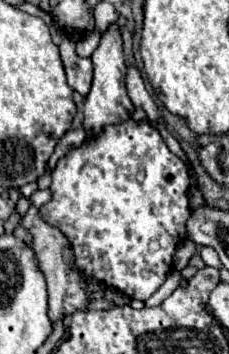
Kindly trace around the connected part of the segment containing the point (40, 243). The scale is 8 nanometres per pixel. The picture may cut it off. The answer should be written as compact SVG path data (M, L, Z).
M29 206L27 214L23 216L21 220L21 226L33 236L33 252L37 256L37 262L39 262L39 268L45 276L45 282L47 282L47 292L49 292L49 320L53 320L53 324L59 320L59 318L65 318L65 316L71 316L73 312L79 312L79 310L87 310L87 302L89 302L89 294L87 290L93 292L93 298L101 298L105 293L106 286L100 284L85 284L79 276L79 272L75 270L75 260L73 260L73 252L71 252L71 246L67 242L67 238L53 226L49 226L47 222L41 220L39 212L35 206Z

